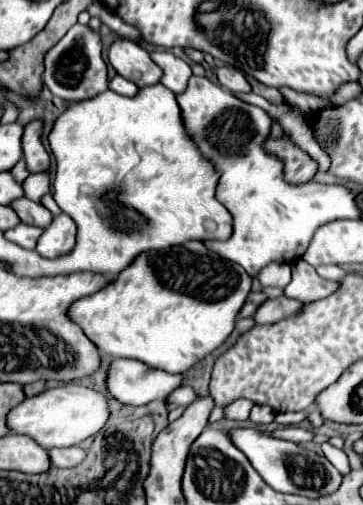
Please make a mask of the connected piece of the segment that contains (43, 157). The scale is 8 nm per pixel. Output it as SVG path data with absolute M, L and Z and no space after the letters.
M34 119L24 127L22 153L24 153L24 159L26 159L30 173L46 171L50 167L50 155L42 145L42 129L44 129L42 119Z

